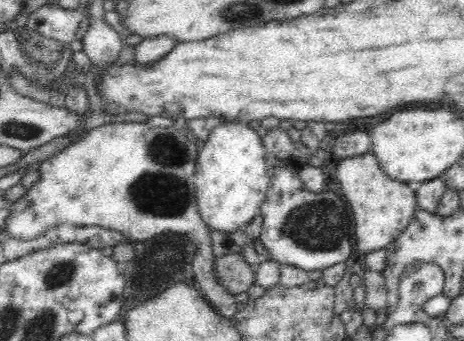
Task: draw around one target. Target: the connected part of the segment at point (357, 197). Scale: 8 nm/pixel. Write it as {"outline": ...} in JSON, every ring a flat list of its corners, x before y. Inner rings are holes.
{"outline":[[372,152,337,159,335,180,355,213,355,238,360,253,386,249,411,223,417,210,415,190,407,183,391,178]]}

